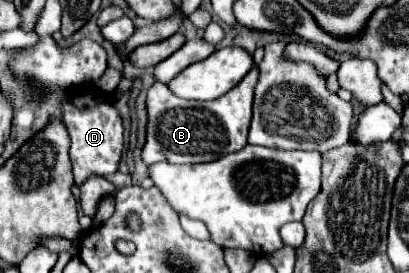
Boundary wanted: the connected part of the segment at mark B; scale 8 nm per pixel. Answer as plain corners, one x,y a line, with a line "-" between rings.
254,66
242,82
232,88
228,94
212,102
188,102
174,96
166,84
154,82
146,96
146,144
142,148
142,160
154,164
160,160
160,150
170,164
196,164
212,162
230,152
238,152
246,146
250,116
252,116
252,98
258,82
260,70

